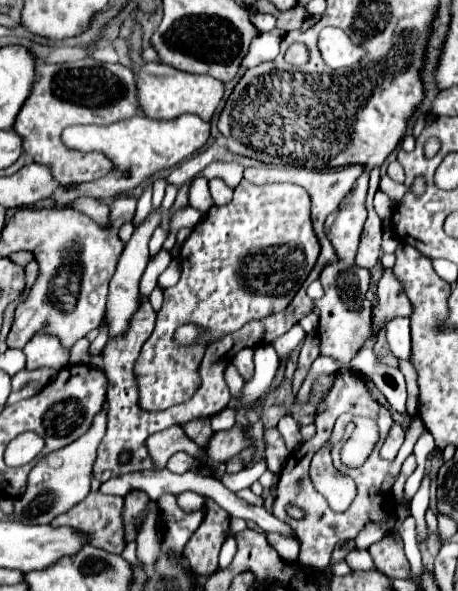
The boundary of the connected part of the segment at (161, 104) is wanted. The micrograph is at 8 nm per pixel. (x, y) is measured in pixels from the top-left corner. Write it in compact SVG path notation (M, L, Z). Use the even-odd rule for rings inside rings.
M159 62L145 64L137 74L137 102L143 116L153 120L175 120L181 114L197 114L209 122L223 98L223 82L207 74L183 74L171 70L171 66L159 66Z

